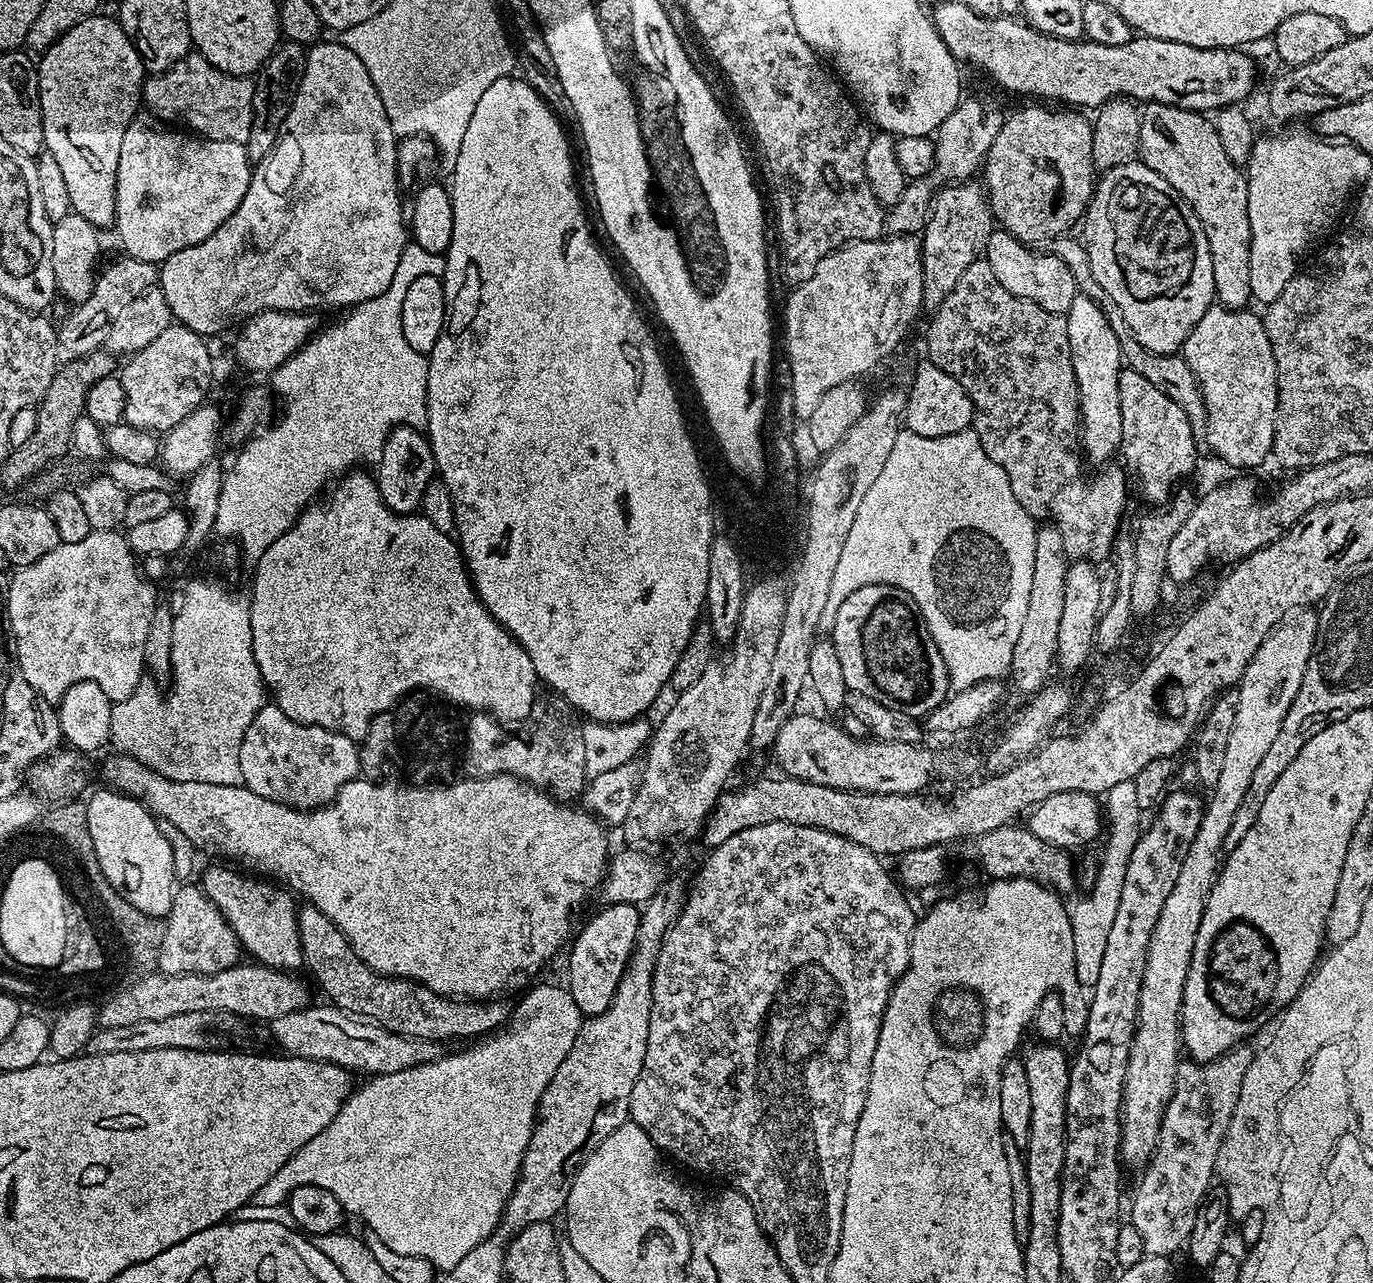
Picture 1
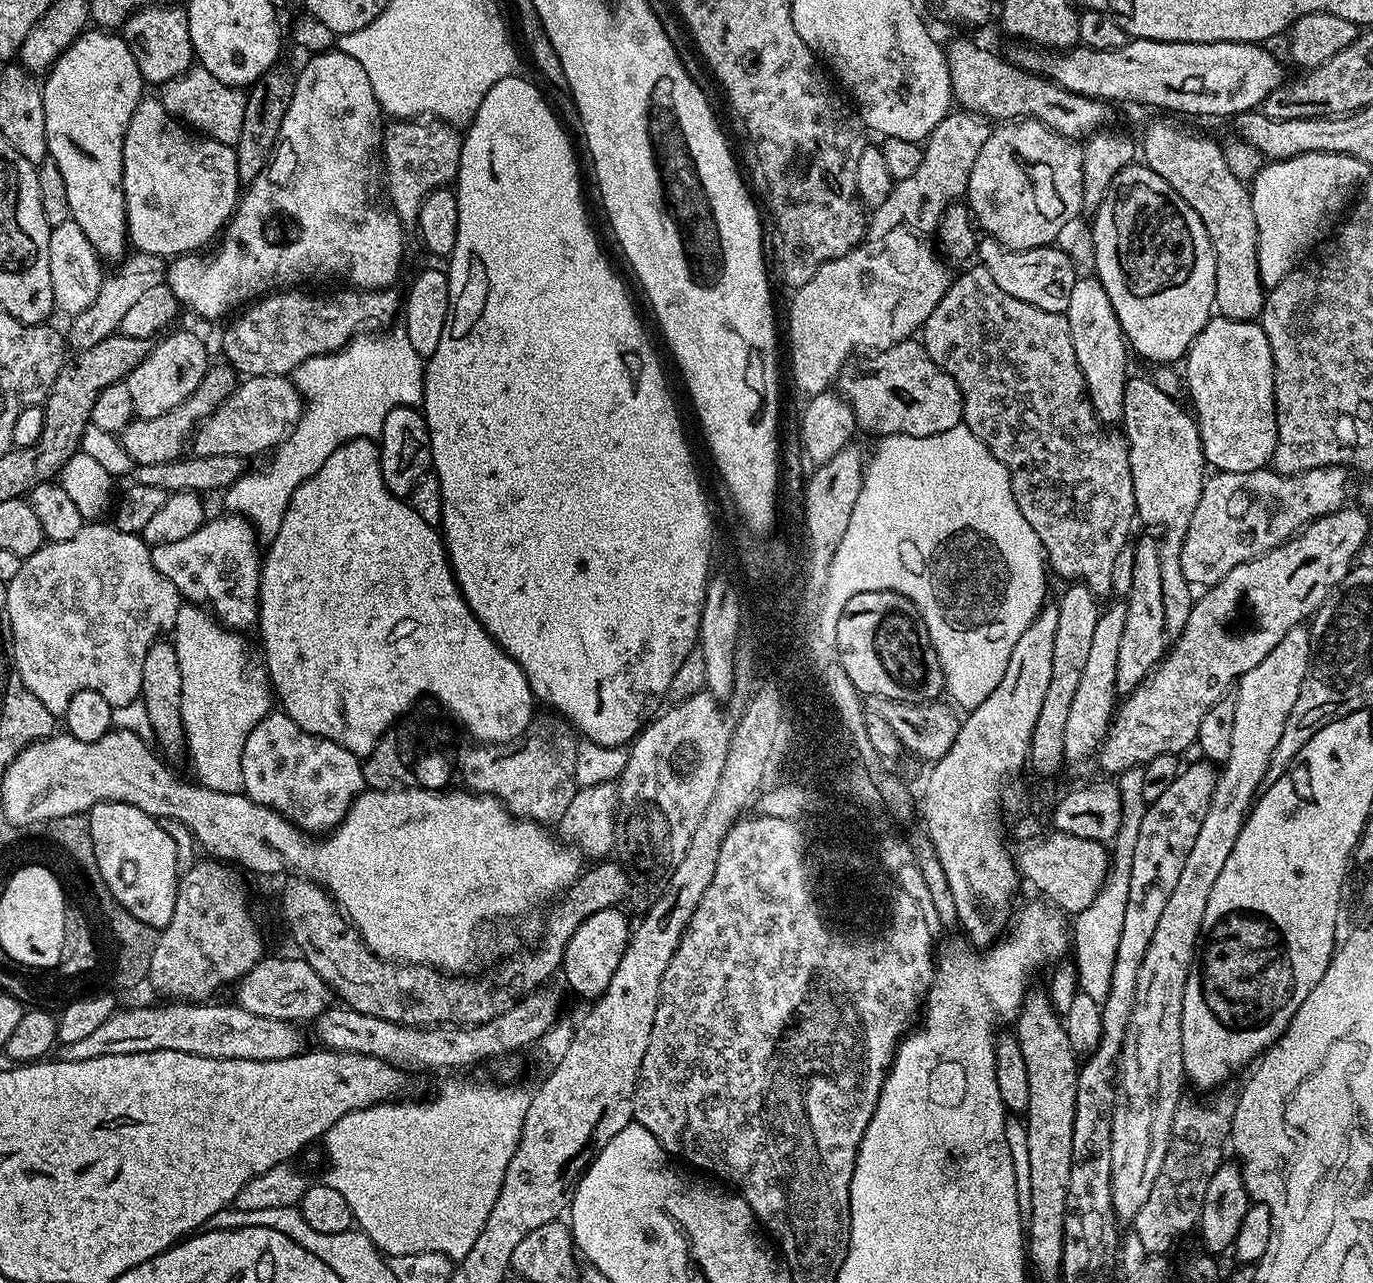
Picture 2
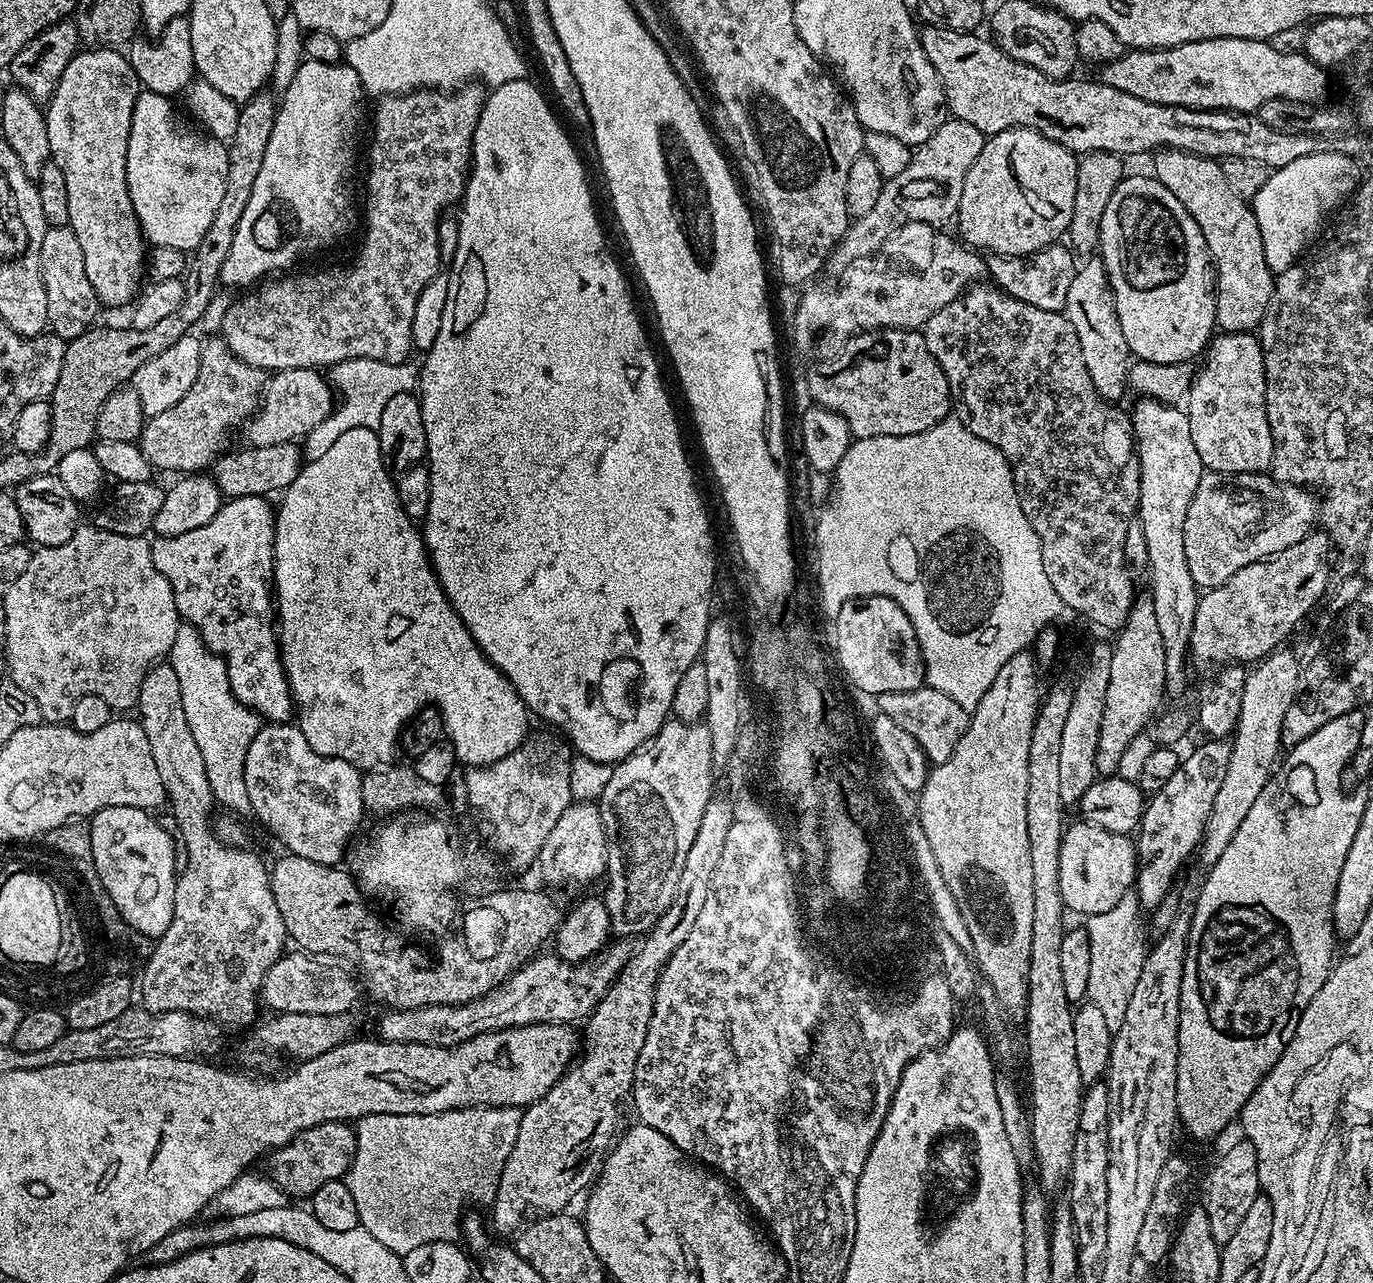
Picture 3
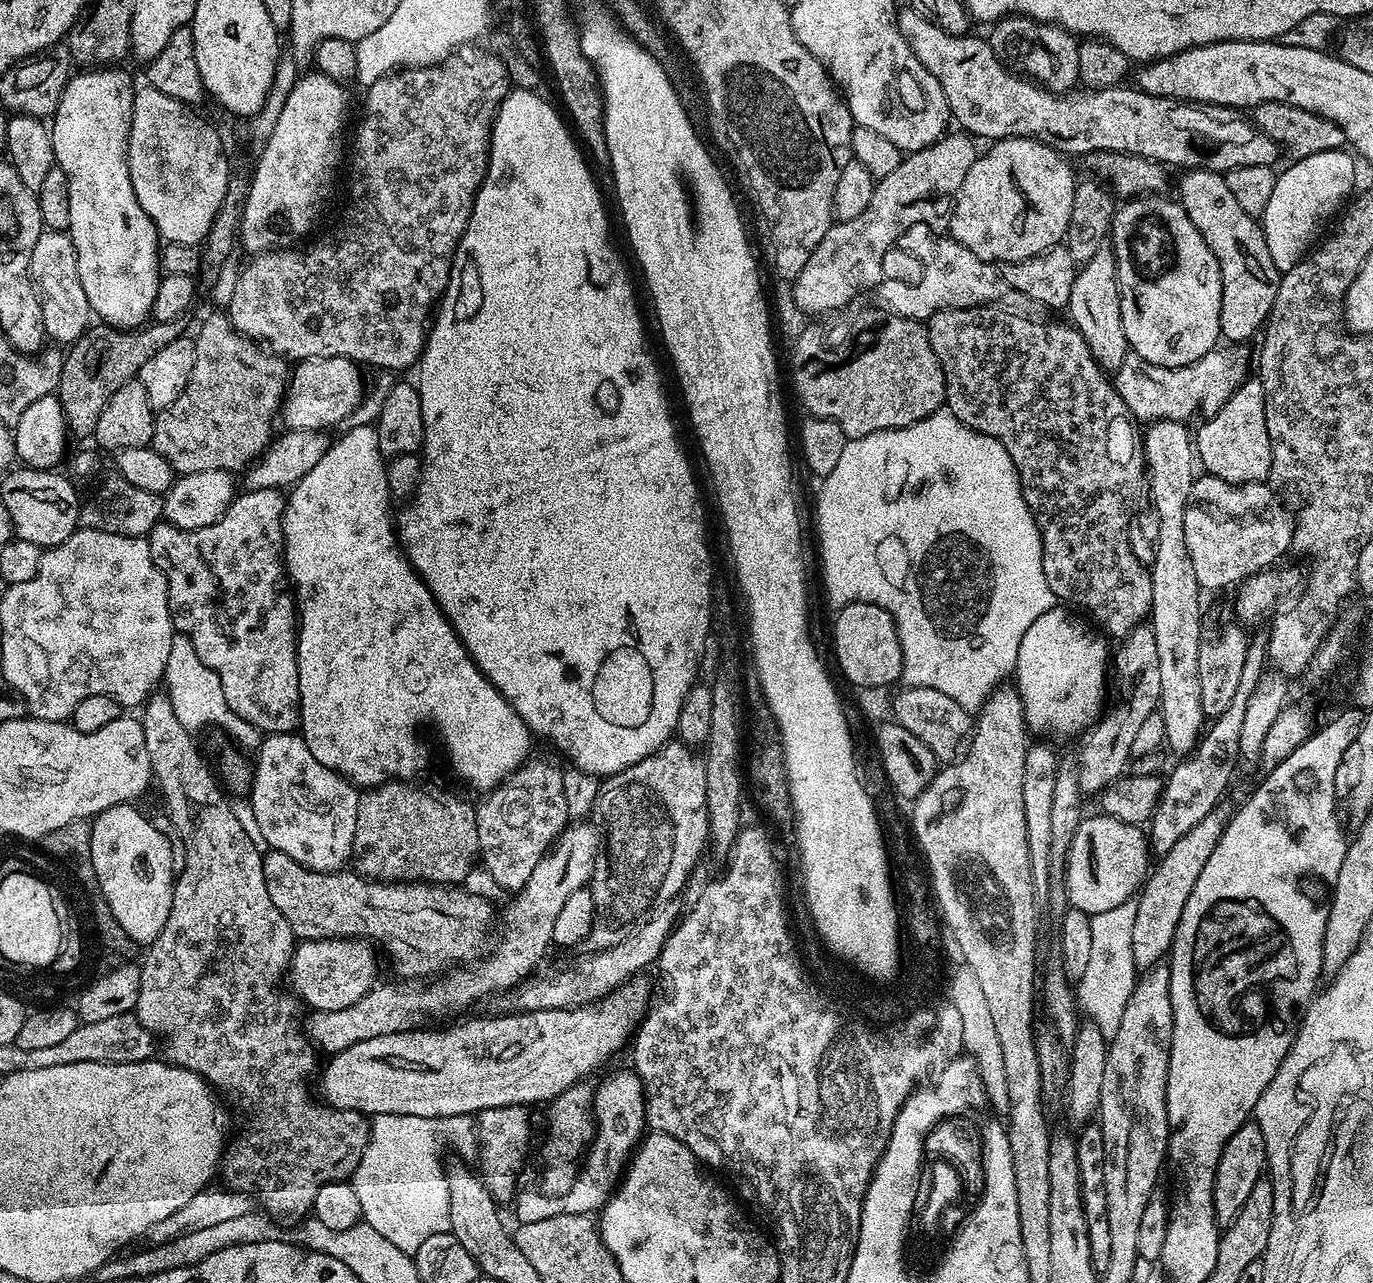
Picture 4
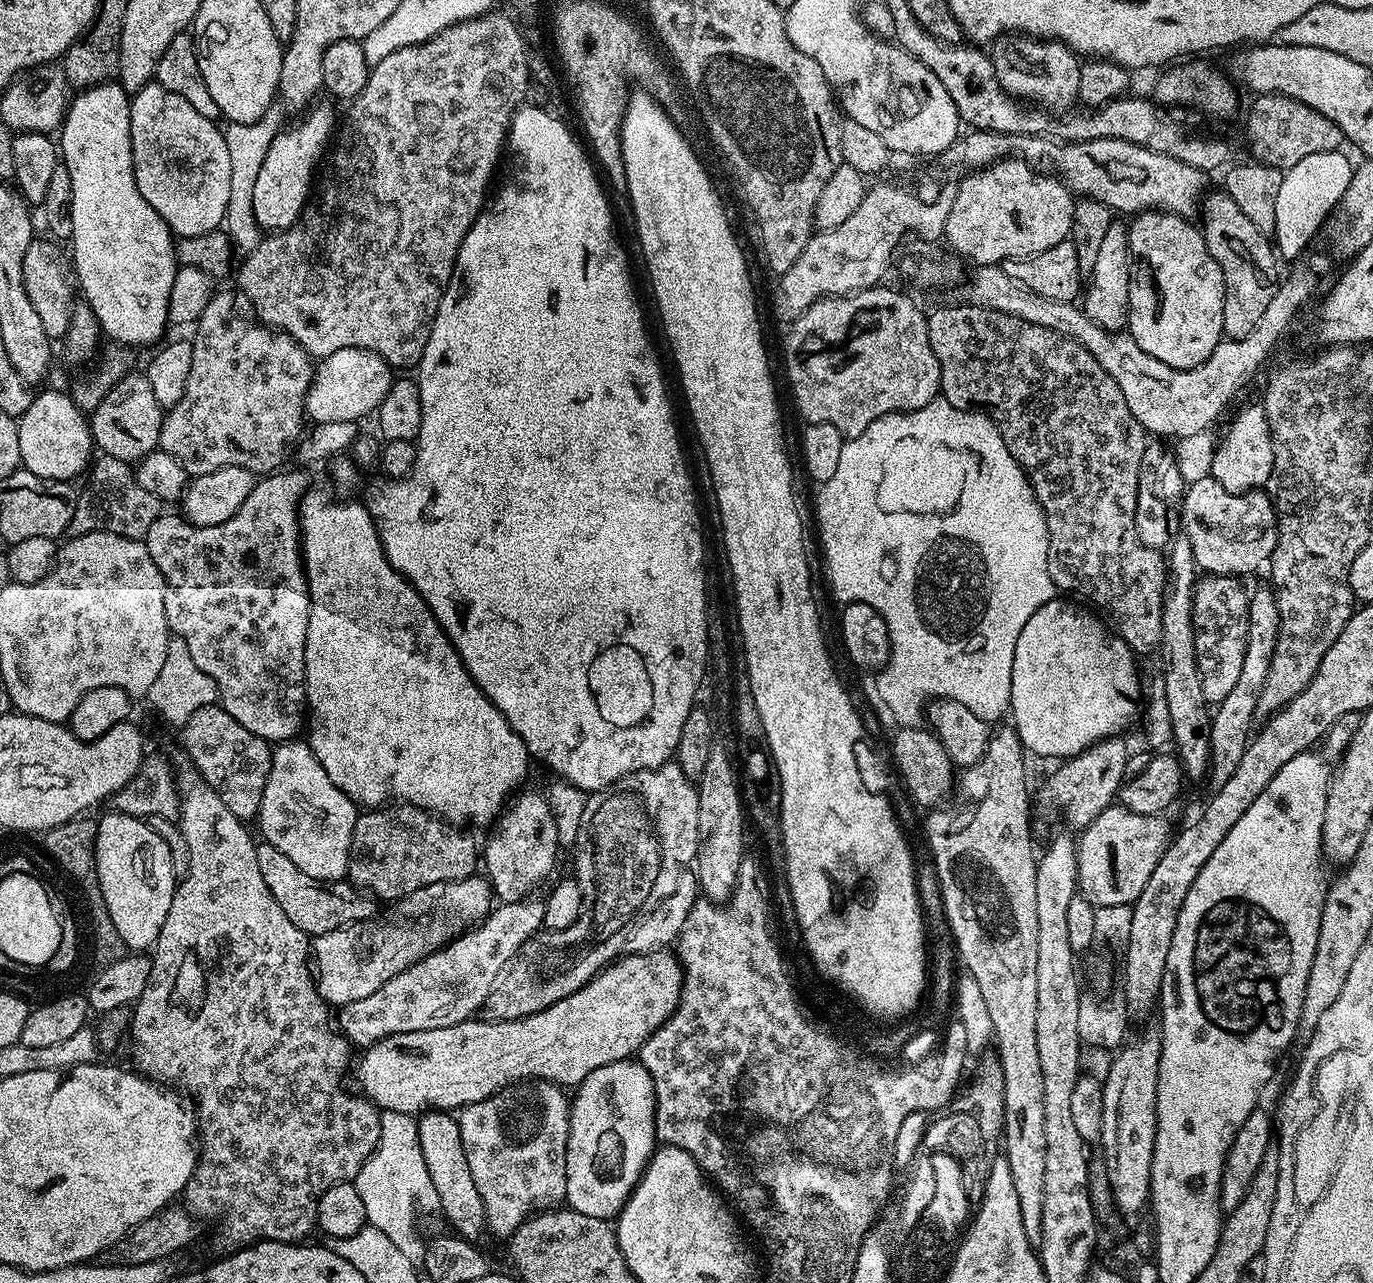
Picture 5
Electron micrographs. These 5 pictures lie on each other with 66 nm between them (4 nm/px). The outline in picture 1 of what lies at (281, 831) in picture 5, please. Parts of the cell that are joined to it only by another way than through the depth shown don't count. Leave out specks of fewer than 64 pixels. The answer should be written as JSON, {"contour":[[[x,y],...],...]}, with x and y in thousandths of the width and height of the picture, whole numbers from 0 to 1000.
{"contour":[[[195,547],[188,553],[188,557],[185,557],[185,563],[179,566],[173,594],[176,597],[177,613],[203,627],[227,631],[235,630],[239,624],[243,624],[253,608],[259,608],[262,605],[261,586],[260,578],[256,577],[253,574],[241,571],[235,566],[214,563],[208,560],[208,557],[205,557],[205,553],[201,548]]]}

